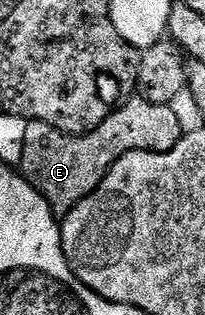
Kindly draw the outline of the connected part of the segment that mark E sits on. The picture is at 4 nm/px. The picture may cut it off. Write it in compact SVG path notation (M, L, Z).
M133 97L116 108L116 112L102 125L84 135L67 135L54 125L33 119L26 125L26 141L22 145L22 159L18 166L21 175L41 195L57 216L71 213L86 197L102 185L106 173L123 155L131 151L162 153L174 149L185 135L174 109L166 103L152 103L143 97Z

